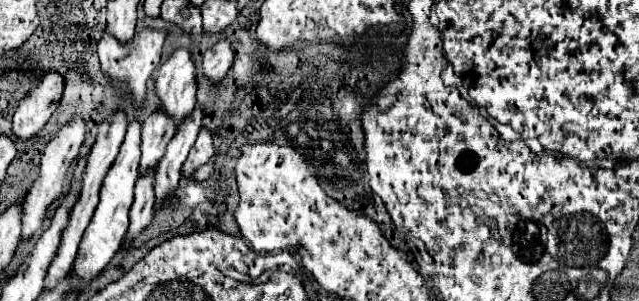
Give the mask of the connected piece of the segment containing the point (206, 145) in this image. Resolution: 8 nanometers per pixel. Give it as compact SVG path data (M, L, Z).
M202 127L202 129L200 129L200 133L198 133L198 139L196 139L194 147L190 149L190 155L188 155L186 163L184 163L184 169L182 169L182 171L184 171L184 175L186 175L186 177L190 177L190 175L192 175L192 171L194 171L196 167L200 167L202 163L206 163L212 155L214 155L212 131L210 131L210 129L206 129L206 127Z

